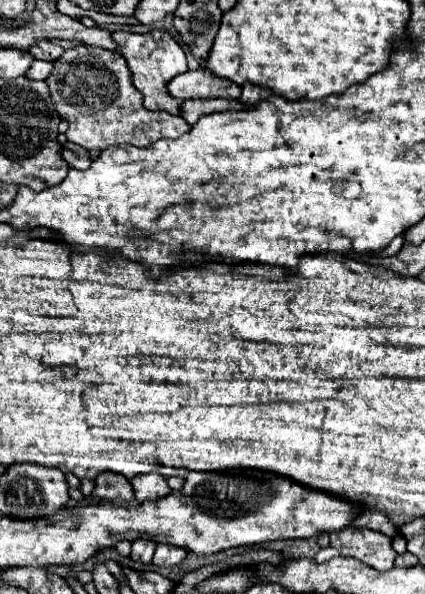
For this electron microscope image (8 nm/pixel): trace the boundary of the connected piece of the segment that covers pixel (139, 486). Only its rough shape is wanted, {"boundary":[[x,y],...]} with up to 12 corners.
{"boundary":[[158,472],[138,474],[130,482],[138,502],[172,492]]}

